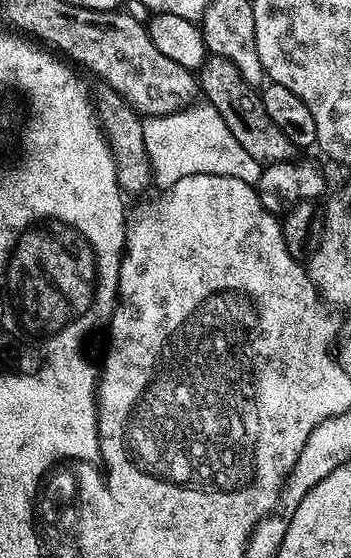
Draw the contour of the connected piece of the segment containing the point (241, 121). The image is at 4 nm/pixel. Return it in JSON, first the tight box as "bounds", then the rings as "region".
{"bounds":[196,56,295,165],"region":[[[210,56],[202,67],[197,69],[196,79],[205,103],[211,104],[219,111],[220,117],[224,118],[224,123],[231,130],[233,137],[261,165],[279,164],[295,155],[294,144],[288,142],[280,126],[276,126],[272,118],[268,118],[268,110],[264,110],[259,89],[249,84],[240,74],[240,70],[236,70],[236,66],[228,62],[228,58]]]}

